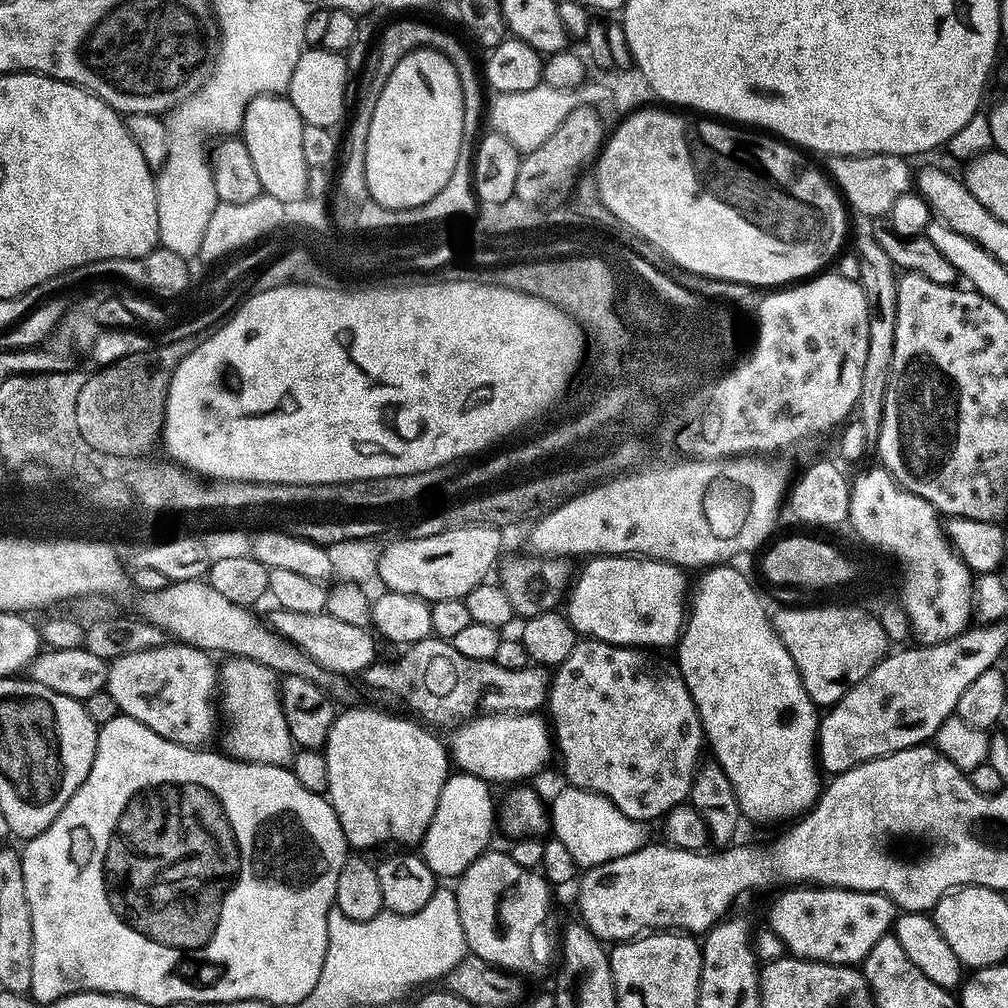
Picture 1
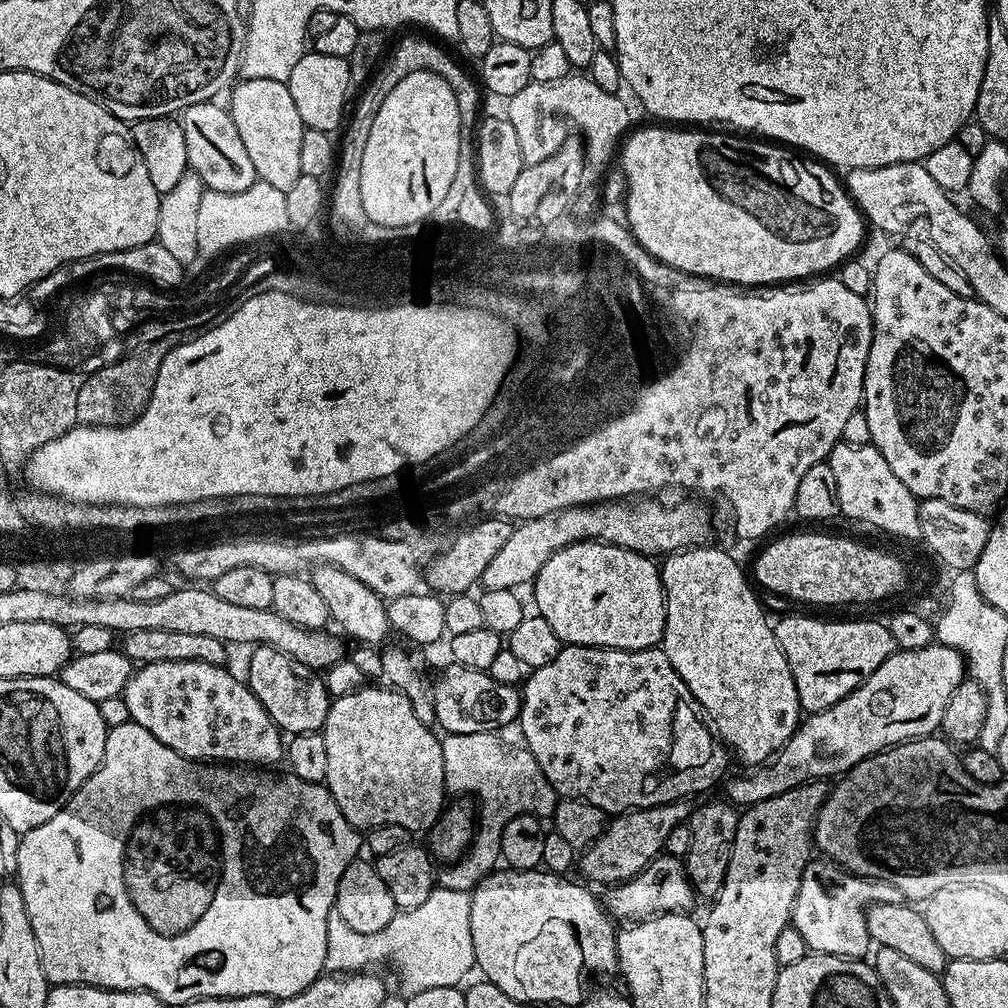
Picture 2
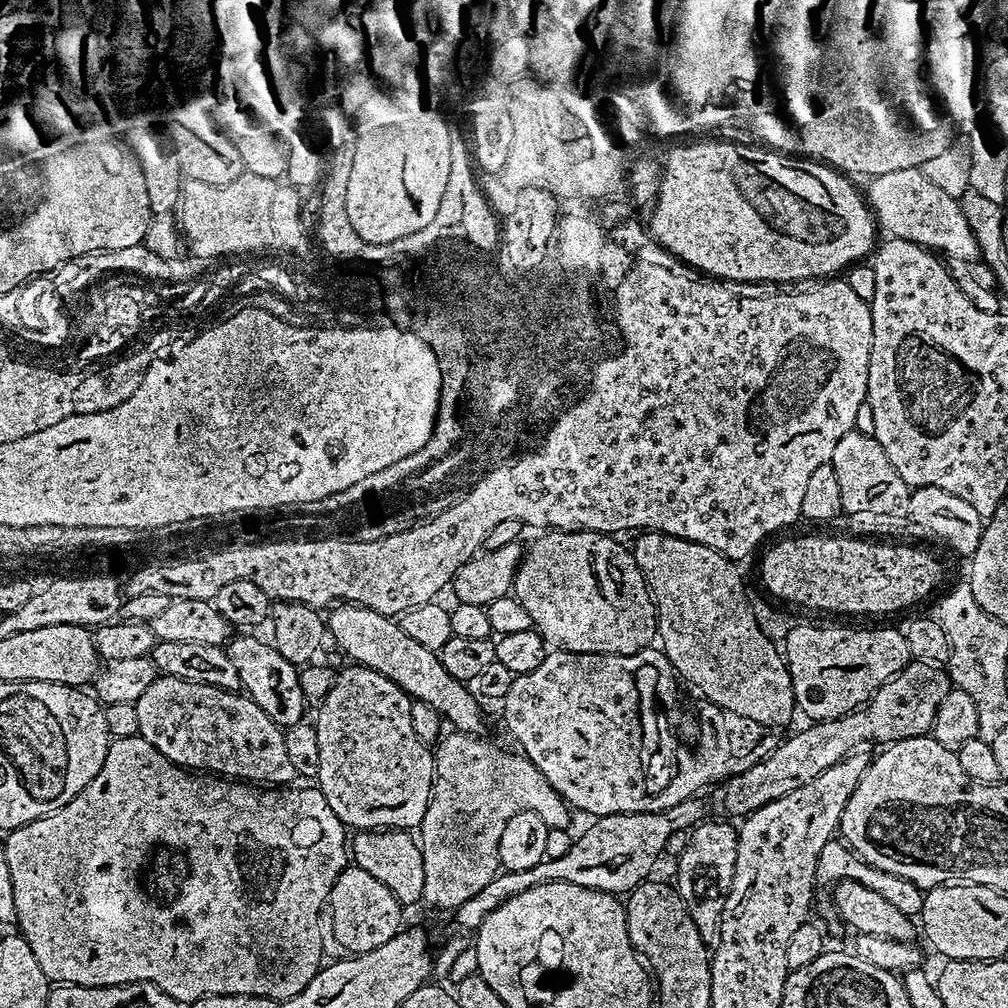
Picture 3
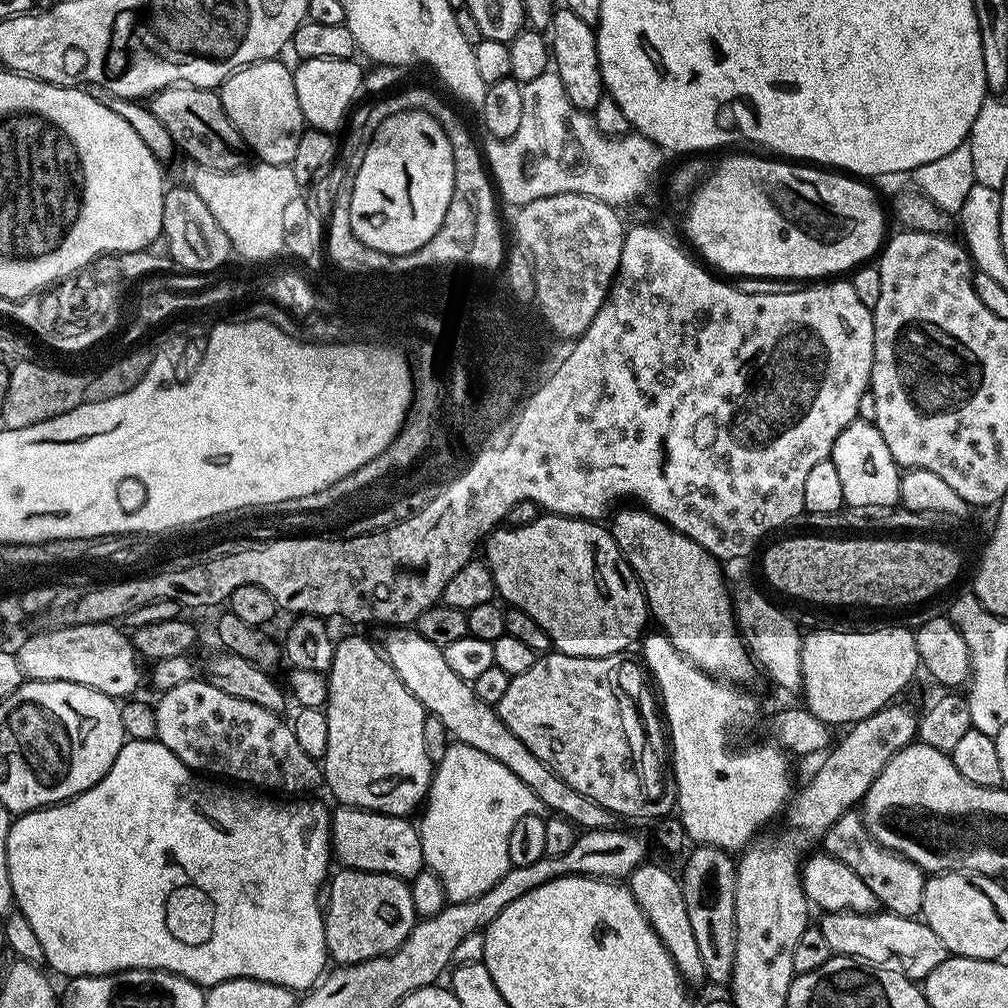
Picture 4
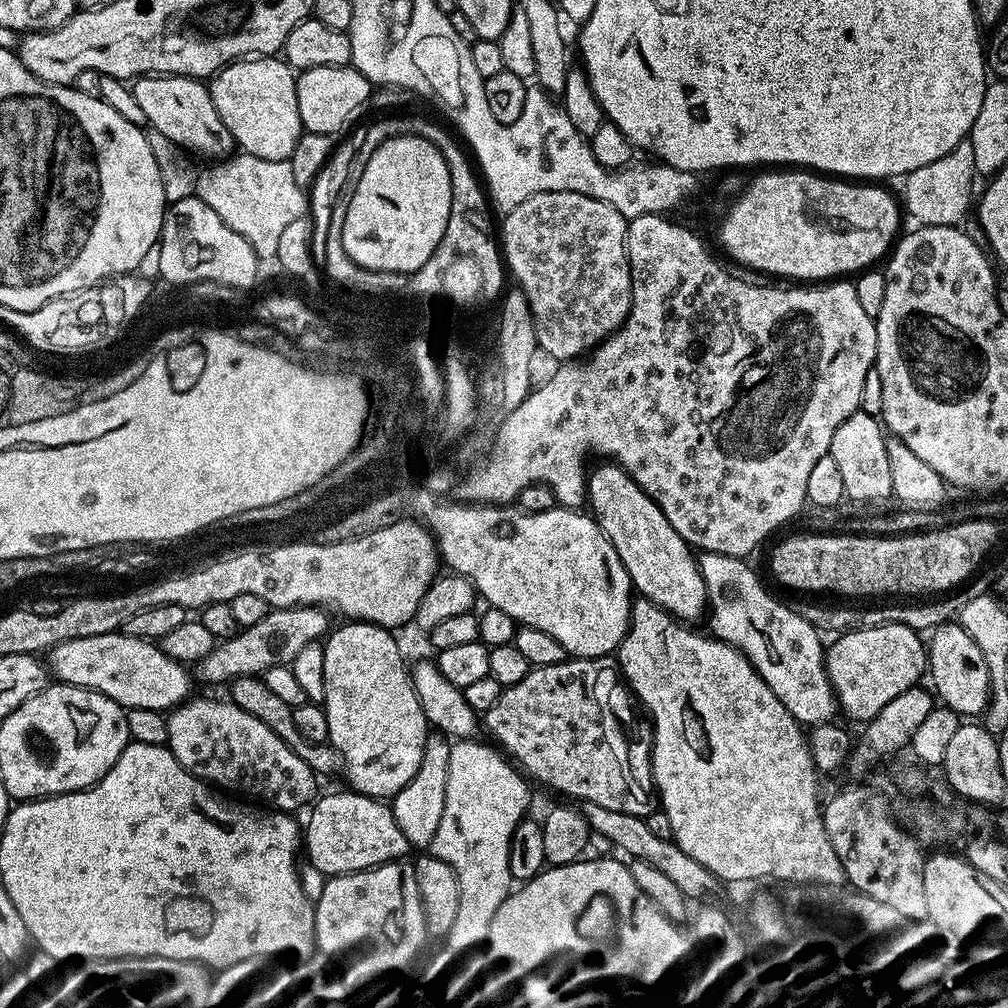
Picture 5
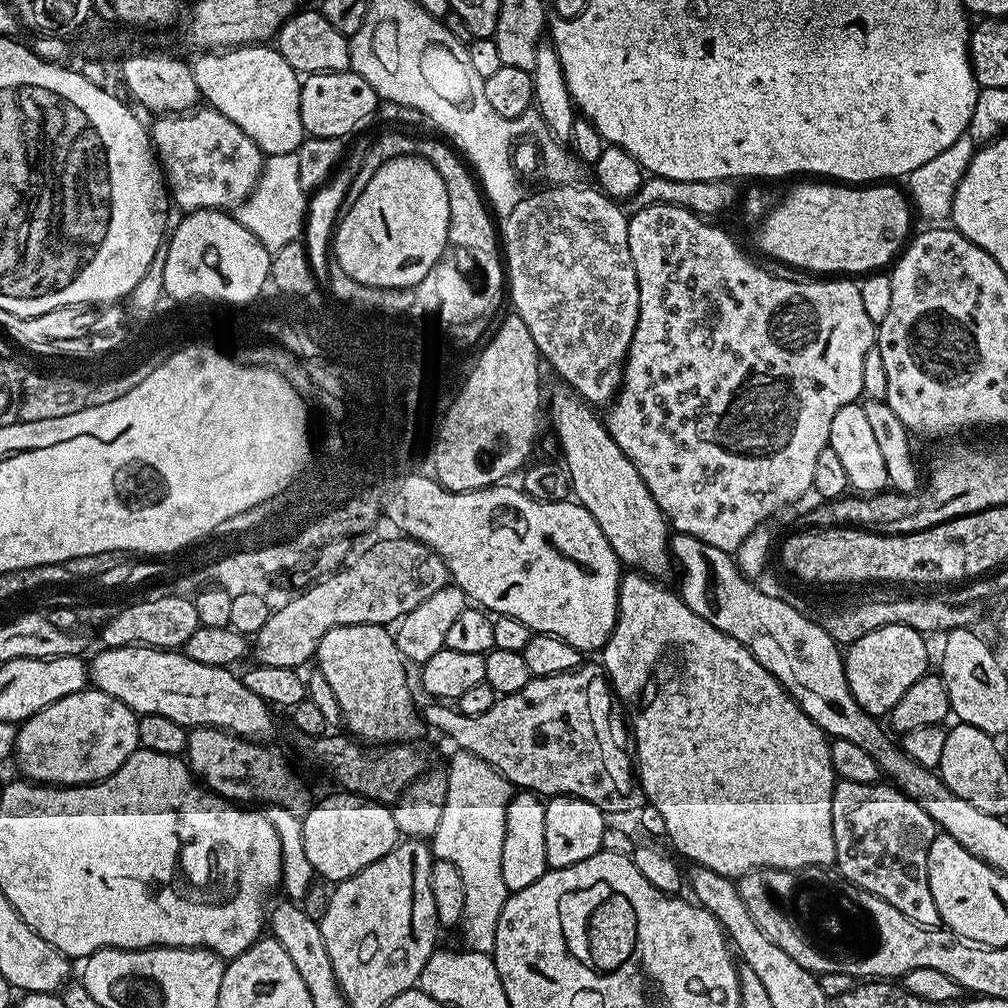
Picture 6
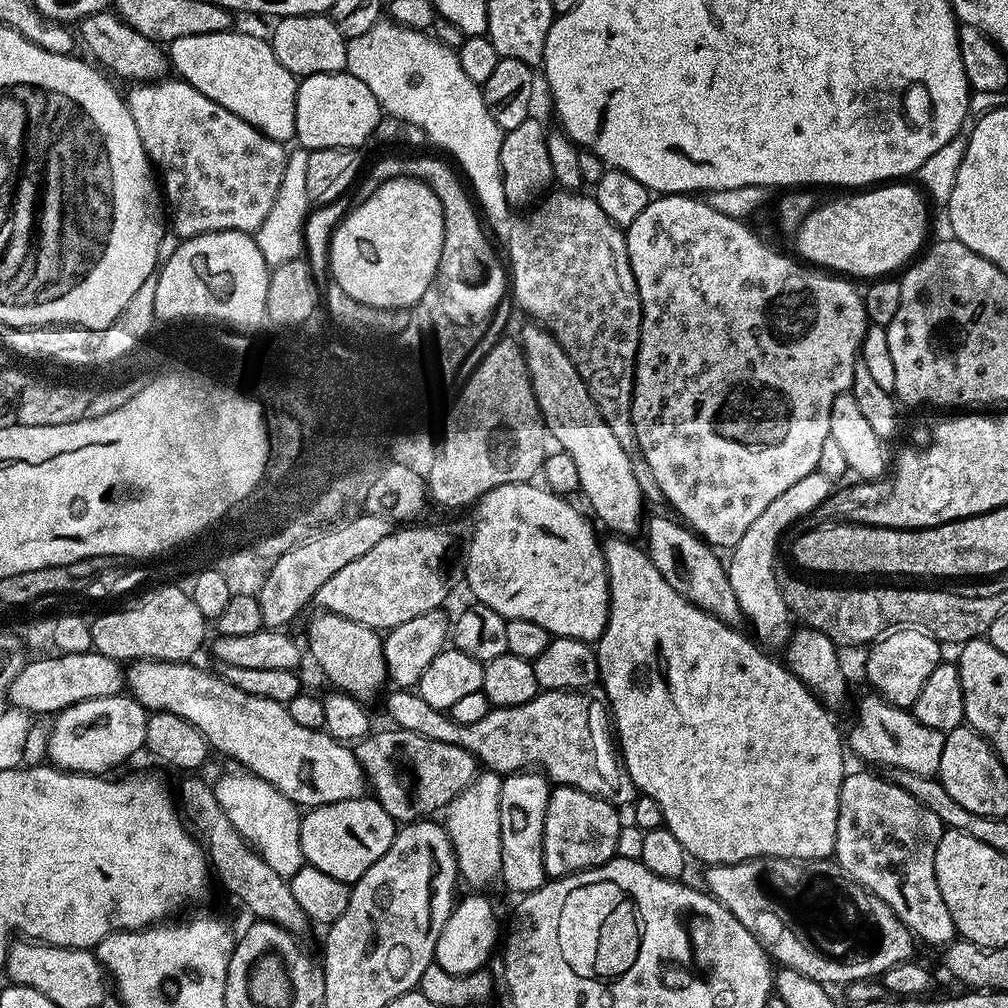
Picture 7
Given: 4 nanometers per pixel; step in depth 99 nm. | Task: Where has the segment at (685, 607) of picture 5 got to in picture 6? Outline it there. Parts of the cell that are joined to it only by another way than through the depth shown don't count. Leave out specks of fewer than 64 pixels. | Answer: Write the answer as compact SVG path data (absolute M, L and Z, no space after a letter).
M559 386L552 392L552 424L556 427L556 436L560 439L562 463L572 476L572 490L575 499L598 522L602 534L610 542L621 565L632 570L639 570L645 576L664 578L670 565L670 525L654 502L650 490L642 482L638 470L634 470L634 462L622 454L618 442L608 432L607 423L595 416L593 409L567 387Z

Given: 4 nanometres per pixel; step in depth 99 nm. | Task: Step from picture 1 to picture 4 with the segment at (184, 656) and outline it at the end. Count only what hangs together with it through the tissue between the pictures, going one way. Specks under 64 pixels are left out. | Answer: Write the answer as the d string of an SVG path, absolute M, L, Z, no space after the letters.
M193 678L166 690L154 704L156 739L186 767L200 774L213 772L225 776L225 781L272 794L308 794L311 788L321 787L321 765L298 746L291 723L283 720L283 715L262 710L262 706L254 706L246 698L234 698L234 694L200 679Z

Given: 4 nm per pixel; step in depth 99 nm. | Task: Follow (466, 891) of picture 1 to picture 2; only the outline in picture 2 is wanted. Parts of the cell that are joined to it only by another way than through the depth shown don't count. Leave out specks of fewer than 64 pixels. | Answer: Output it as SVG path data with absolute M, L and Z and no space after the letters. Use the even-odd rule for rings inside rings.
M493 870L488 873L487 876L484 877L483 880L480 881L479 884L476 885L475 888L472 889L470 895L472 897L472 901L470 902L470 938L474 938L474 954L476 955L475 967L477 969L481 968L483 979L489 980L494 986L498 986L498 990L503 990L505 994L510 994L510 998L514 998L519 1002L522 1006L528 1006L528 1004L576 1004L579 1005L582 1000L582 995L580 996L580 975L584 972L584 964L589 968L592 972L616 972L618 965L620 963L620 959L618 958L618 954L616 953L616 934L618 931L617 925L614 923L613 917L609 915L606 911L603 903L598 899L596 900L596 896L591 892L593 889L591 887L585 886L583 883L575 884L574 881L568 880L572 878L565 878L563 875L557 874L555 872L549 872L547 870L503 870L504 872L500 872L501 870ZM547 924L552 924L552 944L528 944L532 939L535 938L536 935L539 934L540 931L543 930Z

